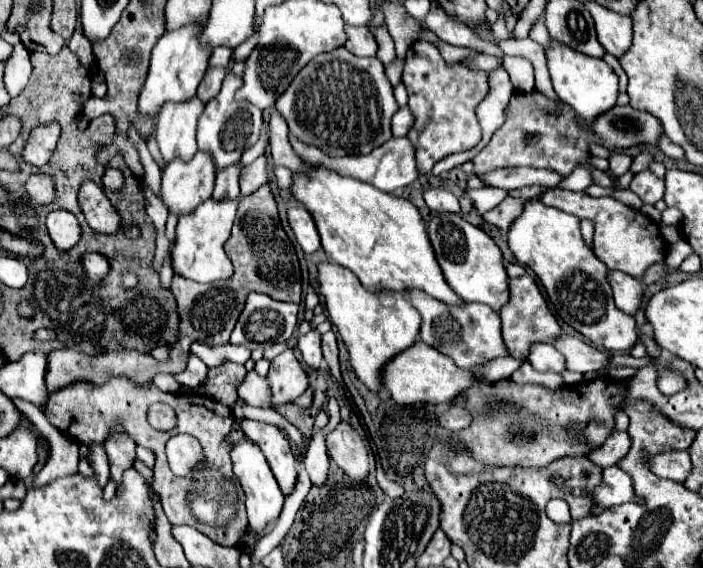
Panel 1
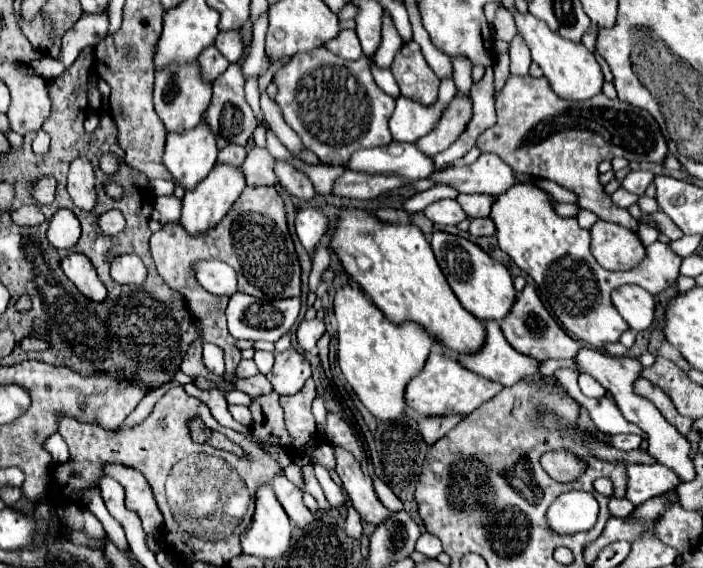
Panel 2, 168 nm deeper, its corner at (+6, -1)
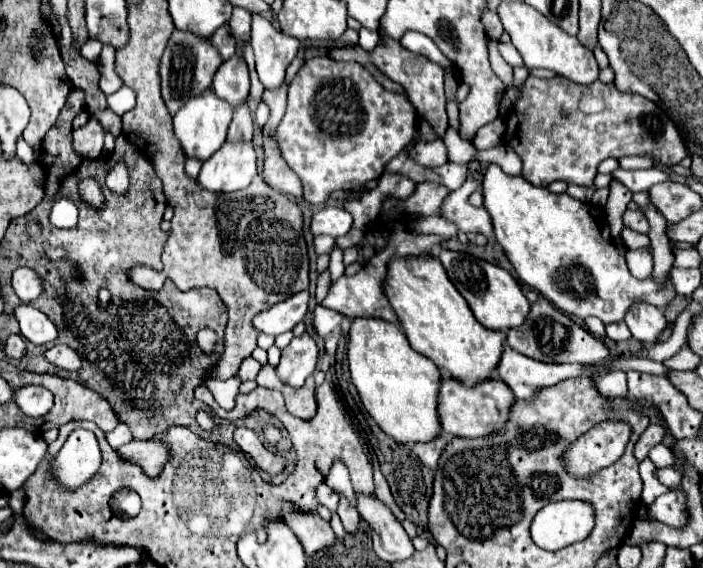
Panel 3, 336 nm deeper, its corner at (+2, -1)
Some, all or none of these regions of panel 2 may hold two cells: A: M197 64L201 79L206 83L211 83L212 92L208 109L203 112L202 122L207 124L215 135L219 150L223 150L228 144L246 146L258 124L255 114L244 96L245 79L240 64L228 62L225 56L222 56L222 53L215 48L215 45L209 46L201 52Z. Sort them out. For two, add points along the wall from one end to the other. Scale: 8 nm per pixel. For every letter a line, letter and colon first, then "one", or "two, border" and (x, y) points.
A: two, border (230, 62), (226, 69), (211, 83)

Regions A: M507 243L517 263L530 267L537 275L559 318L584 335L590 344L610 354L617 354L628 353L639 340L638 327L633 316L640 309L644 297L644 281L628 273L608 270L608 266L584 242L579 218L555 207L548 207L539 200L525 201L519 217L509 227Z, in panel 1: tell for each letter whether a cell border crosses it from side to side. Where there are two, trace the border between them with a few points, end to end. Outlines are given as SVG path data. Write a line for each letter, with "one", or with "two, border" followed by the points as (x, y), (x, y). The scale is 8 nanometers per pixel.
A: two, border (609, 270), (607, 280), (612, 291), (613, 301), (623, 312), (632, 316)

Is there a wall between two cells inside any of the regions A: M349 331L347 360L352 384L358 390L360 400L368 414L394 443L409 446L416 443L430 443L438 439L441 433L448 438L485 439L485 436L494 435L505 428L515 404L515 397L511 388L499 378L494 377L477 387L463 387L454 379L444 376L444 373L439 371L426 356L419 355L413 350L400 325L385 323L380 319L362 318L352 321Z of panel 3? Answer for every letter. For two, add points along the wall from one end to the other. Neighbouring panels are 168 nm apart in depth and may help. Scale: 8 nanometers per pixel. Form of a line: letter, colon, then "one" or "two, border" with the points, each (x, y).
A: two, border (444, 376), (440, 381), (437, 396), (437, 408), (442, 432)

